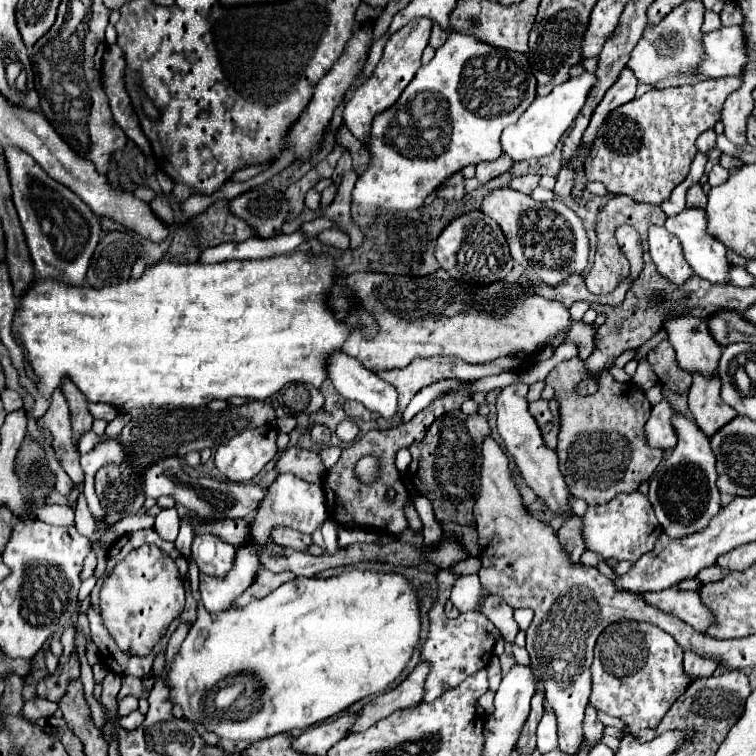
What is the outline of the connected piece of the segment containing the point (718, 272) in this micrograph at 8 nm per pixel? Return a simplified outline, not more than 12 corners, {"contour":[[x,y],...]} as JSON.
{"contour":[[686,208],[664,228],[694,274],[730,284],[726,248],[706,234],[706,212]]}

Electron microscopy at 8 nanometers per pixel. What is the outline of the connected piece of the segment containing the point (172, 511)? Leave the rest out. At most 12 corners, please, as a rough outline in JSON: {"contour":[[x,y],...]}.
{"contour":[[175,507],[156,516],[154,529],[165,541],[174,542],[180,521]]}

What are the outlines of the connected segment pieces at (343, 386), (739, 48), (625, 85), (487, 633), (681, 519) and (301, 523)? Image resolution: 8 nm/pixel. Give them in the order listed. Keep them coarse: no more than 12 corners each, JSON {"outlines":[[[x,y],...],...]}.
{"outlines":[[[344,352],[326,358],[326,376],[346,400],[382,418],[398,392]],[[740,26],[702,34],[694,74],[738,76],[746,64]],[[628,66],[608,88],[584,134],[582,158],[594,134],[614,108],[630,102],[638,78]],[[440,570],[422,702],[486,668],[500,638],[480,612],[446,618],[458,576]],[[694,420],[648,484],[666,534],[684,538],[718,514],[714,454]],[[280,474],[268,488],[254,538],[282,524],[312,534],[328,518],[320,484]]]}

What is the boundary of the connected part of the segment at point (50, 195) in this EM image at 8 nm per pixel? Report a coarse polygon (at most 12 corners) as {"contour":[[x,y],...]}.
{"contour":[[6,148],[42,278],[84,284],[100,218],[34,158]]}

